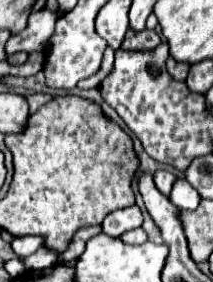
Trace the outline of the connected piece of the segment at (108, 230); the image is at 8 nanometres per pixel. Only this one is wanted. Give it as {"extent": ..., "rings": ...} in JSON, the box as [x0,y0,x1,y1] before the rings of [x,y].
{"extent":[102,205,142,237],"rings":[[[130,205],[118,211],[112,211],[104,221],[102,221],[102,231],[110,237],[118,237],[124,231],[136,229],[142,225],[142,213],[138,205]]]}

